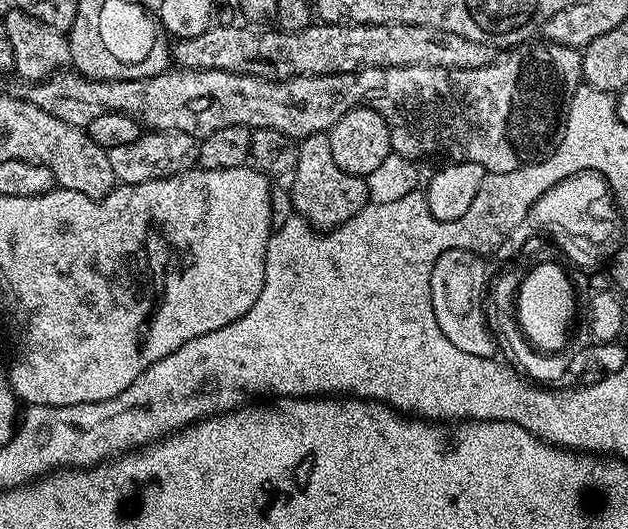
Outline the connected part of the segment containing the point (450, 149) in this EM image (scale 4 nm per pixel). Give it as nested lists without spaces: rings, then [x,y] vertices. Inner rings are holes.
[[[530,40],[503,54],[506,54],[503,58],[501,55],[487,66],[467,70],[449,70],[443,66],[373,66],[351,74],[305,74],[281,80],[219,70],[178,68],[167,68],[163,74],[140,80],[96,80],[66,68],[41,82],[27,85],[24,97],[27,102],[36,104],[36,108],[44,108],[48,116],[64,120],[64,124],[84,128],[92,124],[96,116],[120,112],[135,118],[147,131],[179,130],[199,140],[229,126],[249,126],[251,131],[272,128],[276,132],[284,132],[284,136],[301,140],[329,132],[344,112],[357,106],[367,106],[384,116],[390,129],[393,153],[419,160],[428,157],[435,146],[447,154],[450,162],[480,164],[487,174],[499,174],[512,172],[529,162],[539,162],[556,149],[566,130],[570,101],[583,81],[582,55],[571,46]]]

